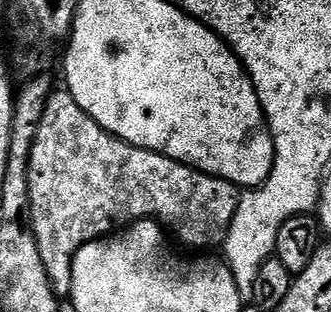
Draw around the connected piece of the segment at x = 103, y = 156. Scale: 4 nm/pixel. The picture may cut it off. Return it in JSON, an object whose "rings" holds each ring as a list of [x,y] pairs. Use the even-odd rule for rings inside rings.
{"rings":[[[51,92],[44,107],[27,169],[28,228],[34,236],[52,286],[69,286],[70,268],[79,247],[135,221],[149,219],[158,222],[163,230],[171,234],[174,232],[184,244],[191,245],[194,251],[206,251],[209,245],[221,246],[225,242],[240,196],[239,190],[232,183],[201,173],[162,153],[153,153],[121,141],[107,129],[101,129],[80,107],[80,103],[76,103],[70,92],[61,92]]]}

